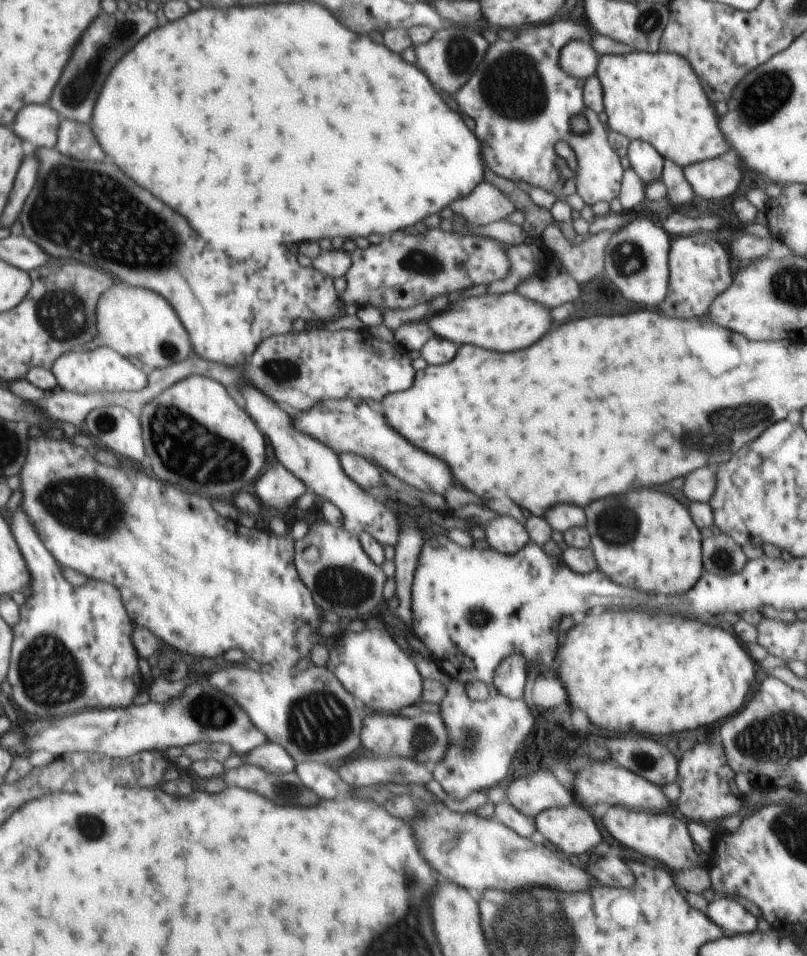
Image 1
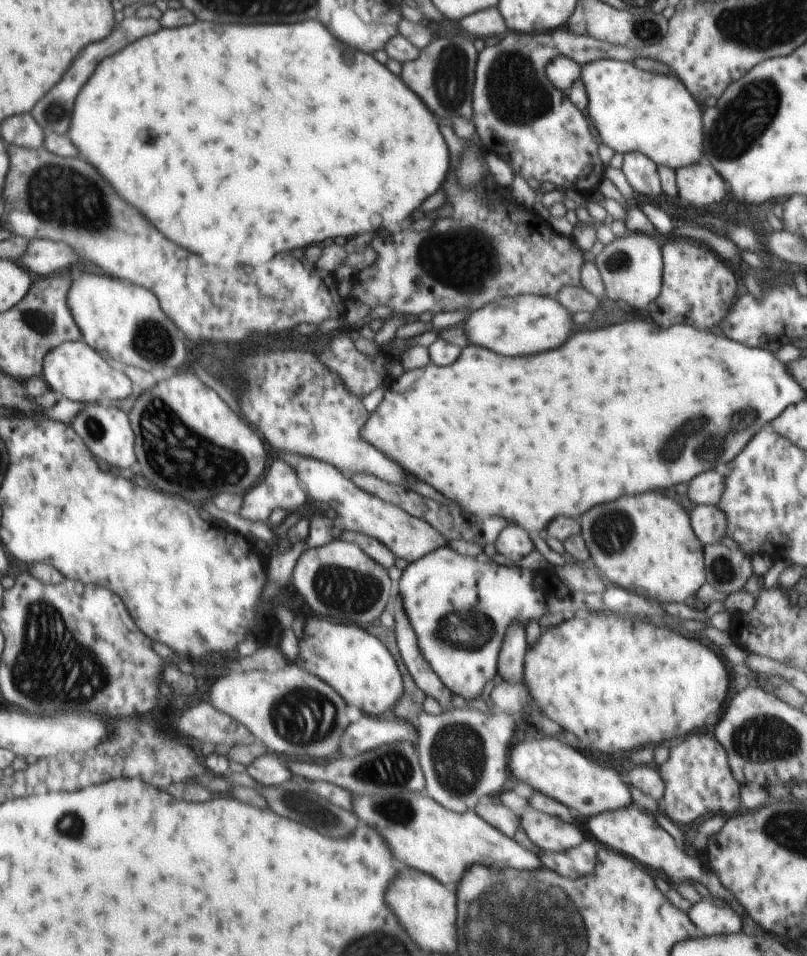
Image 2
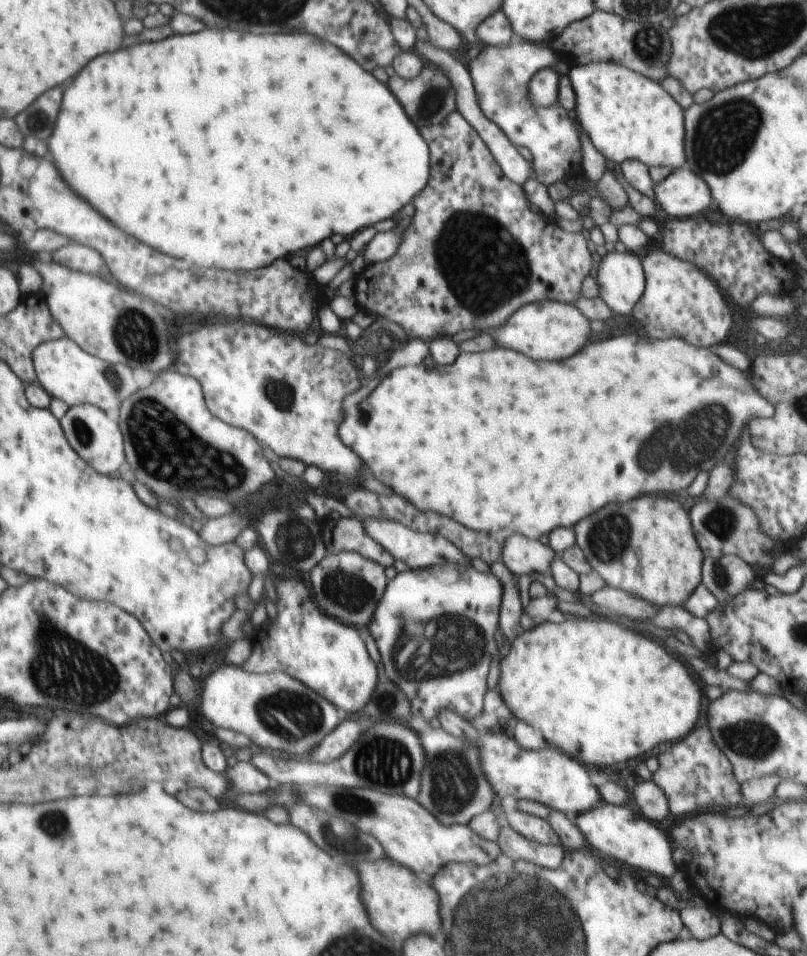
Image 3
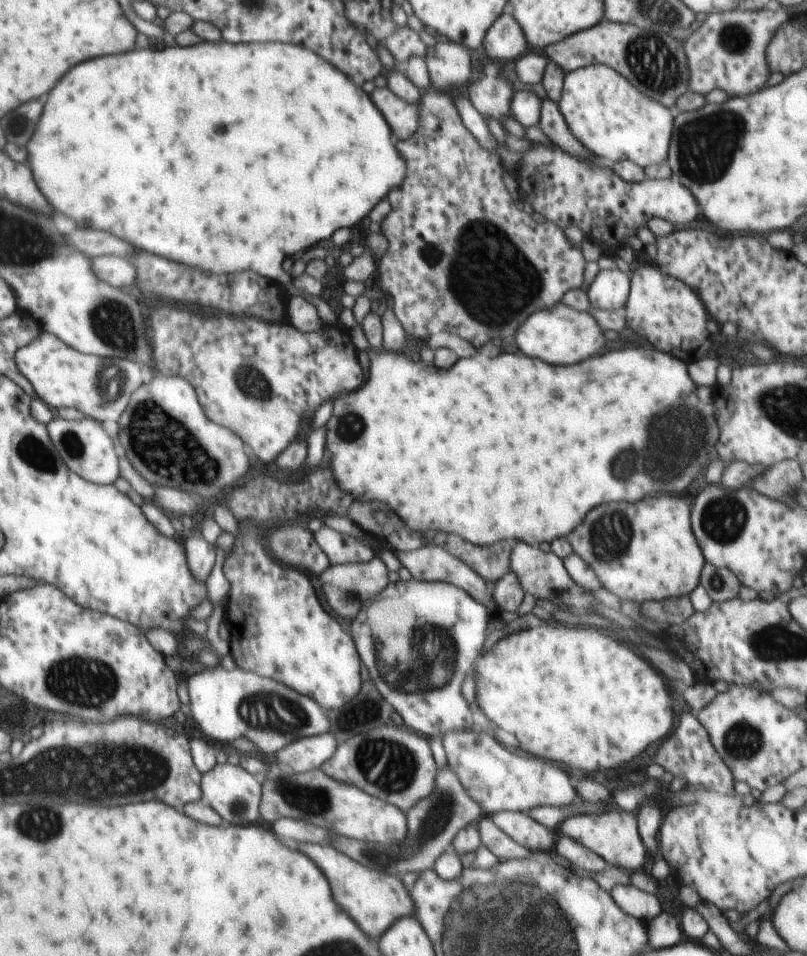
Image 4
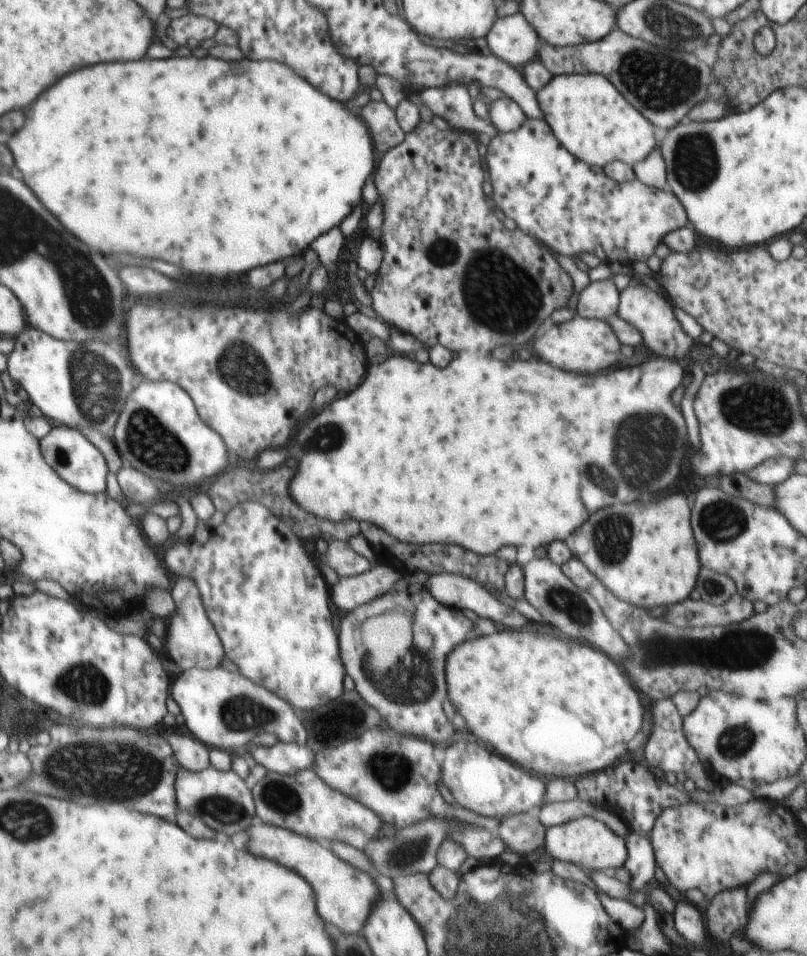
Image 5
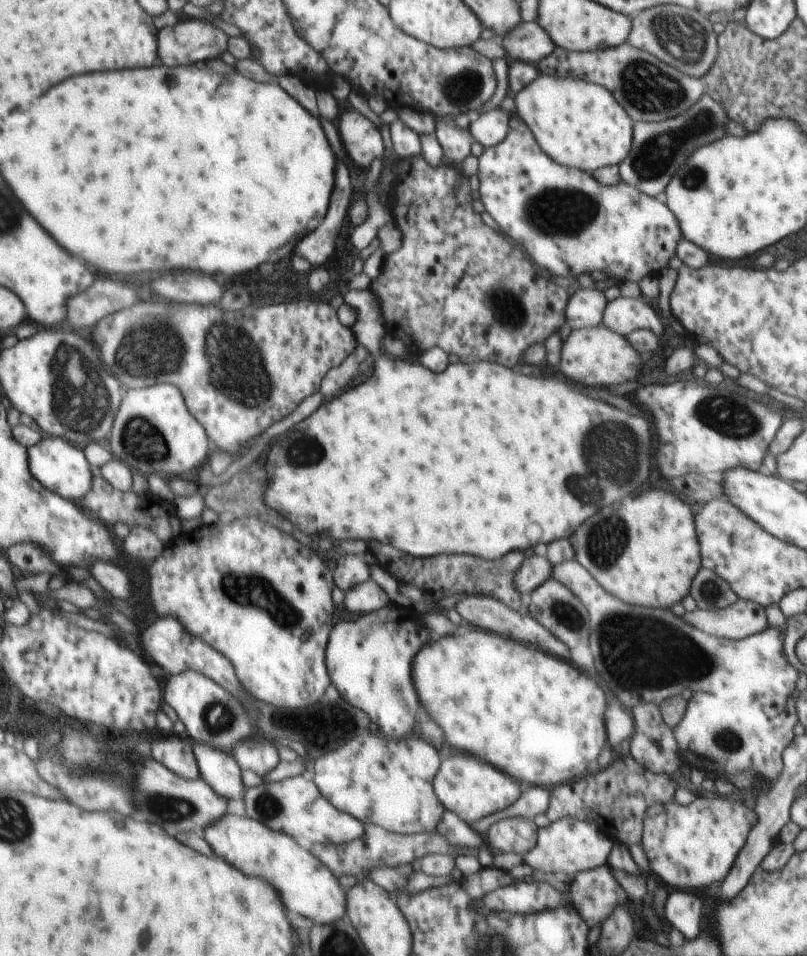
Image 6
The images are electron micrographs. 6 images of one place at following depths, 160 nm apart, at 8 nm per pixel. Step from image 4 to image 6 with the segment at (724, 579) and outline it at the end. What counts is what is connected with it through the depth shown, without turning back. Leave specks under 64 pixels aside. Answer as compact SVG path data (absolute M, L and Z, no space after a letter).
M702 567L692 580L689 594L700 610L725 609L737 601L737 594L720 575Z

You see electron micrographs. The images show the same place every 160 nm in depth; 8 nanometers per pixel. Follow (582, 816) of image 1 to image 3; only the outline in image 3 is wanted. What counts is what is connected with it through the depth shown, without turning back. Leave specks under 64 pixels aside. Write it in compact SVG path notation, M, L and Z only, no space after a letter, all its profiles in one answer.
M516 809L504 815L509 825L529 841L543 845L558 845L559 836L546 819Z

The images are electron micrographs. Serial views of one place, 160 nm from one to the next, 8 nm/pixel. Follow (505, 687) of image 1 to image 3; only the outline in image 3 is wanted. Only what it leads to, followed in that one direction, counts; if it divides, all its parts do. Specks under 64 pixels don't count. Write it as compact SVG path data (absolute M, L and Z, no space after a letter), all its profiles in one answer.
M496 561L490 566L490 571L499 578L502 585L501 605L499 610L499 629L503 638L512 640L521 632L520 615L523 613L520 601L518 577L503 563Z

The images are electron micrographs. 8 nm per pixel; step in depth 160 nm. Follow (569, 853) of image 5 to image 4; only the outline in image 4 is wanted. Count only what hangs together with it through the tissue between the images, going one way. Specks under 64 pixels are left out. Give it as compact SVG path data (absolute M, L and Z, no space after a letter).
M610 807L602 815L577 815L563 821L557 831L557 835L570 838L574 842L594 852L607 865L612 865L620 870L637 871L648 868L650 856L647 847L644 847L637 830L637 819L633 813L622 812L616 807Z

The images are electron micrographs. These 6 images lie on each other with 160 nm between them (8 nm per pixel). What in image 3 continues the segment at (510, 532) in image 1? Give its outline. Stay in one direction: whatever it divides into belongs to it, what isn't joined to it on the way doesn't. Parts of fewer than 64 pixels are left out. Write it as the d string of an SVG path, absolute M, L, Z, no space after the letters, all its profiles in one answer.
M514 534L504 543L501 560L519 578L522 574L546 573L557 554L550 546Z

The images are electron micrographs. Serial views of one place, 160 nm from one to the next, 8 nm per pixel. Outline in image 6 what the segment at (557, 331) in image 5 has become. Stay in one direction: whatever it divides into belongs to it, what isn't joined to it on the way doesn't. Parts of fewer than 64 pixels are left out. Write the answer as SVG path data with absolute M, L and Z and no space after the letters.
M600 324L592 328L572 329L561 347L557 368L570 380L586 386L612 386L636 380L640 374L640 364L638 352L630 346L628 339Z

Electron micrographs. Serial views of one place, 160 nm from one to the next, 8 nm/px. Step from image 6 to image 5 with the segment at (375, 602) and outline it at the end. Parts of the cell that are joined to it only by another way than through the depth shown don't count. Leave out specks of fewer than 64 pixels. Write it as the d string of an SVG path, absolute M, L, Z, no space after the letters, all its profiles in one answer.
M376 566L368 572L347 578L338 578L332 588L332 601L338 608L354 610L378 596L394 592L395 582L404 574L388 566Z

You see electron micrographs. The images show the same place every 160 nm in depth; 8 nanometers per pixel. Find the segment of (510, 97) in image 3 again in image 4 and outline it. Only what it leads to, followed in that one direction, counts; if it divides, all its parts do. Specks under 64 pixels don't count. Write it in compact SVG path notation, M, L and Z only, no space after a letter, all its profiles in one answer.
M492 60L485 64L483 77L470 82L468 99L476 111L484 117L493 117L499 122L507 115L511 116L511 99L513 88L506 79L499 79L499 71L503 67L501 62Z

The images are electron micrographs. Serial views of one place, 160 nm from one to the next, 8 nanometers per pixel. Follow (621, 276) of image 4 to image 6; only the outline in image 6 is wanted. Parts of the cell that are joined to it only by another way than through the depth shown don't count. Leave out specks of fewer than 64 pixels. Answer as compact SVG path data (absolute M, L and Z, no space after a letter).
M577 289L567 299L565 320L571 328L592 328L602 322L608 301L604 292L598 289Z

